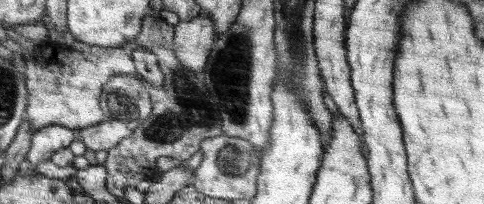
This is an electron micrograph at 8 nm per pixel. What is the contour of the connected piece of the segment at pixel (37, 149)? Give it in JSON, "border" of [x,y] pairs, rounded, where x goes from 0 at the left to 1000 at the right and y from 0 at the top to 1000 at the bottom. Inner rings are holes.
{"border":[[[101,613],[76,632],[66,657],[64,716],[52,779],[58,779],[68,809],[103,784],[112,740],[124,725],[136,725],[153,691],[149,627],[130,613]]]}

